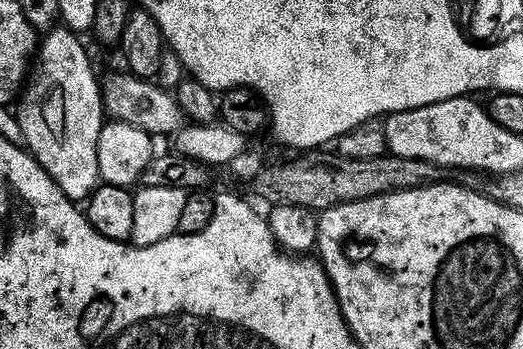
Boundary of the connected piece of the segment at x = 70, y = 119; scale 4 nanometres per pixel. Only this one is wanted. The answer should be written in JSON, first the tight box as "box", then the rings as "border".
{"box":[18,26,106,202],"border":[[[57,26],[53,32],[47,33],[39,45],[30,79],[18,100],[18,119],[27,151],[35,156],[36,161],[48,171],[50,178],[54,178],[54,182],[73,202],[87,201],[101,183],[98,138],[106,123],[102,84],[99,79],[96,81],[92,60],[80,40],[83,39],[67,26]]]}

